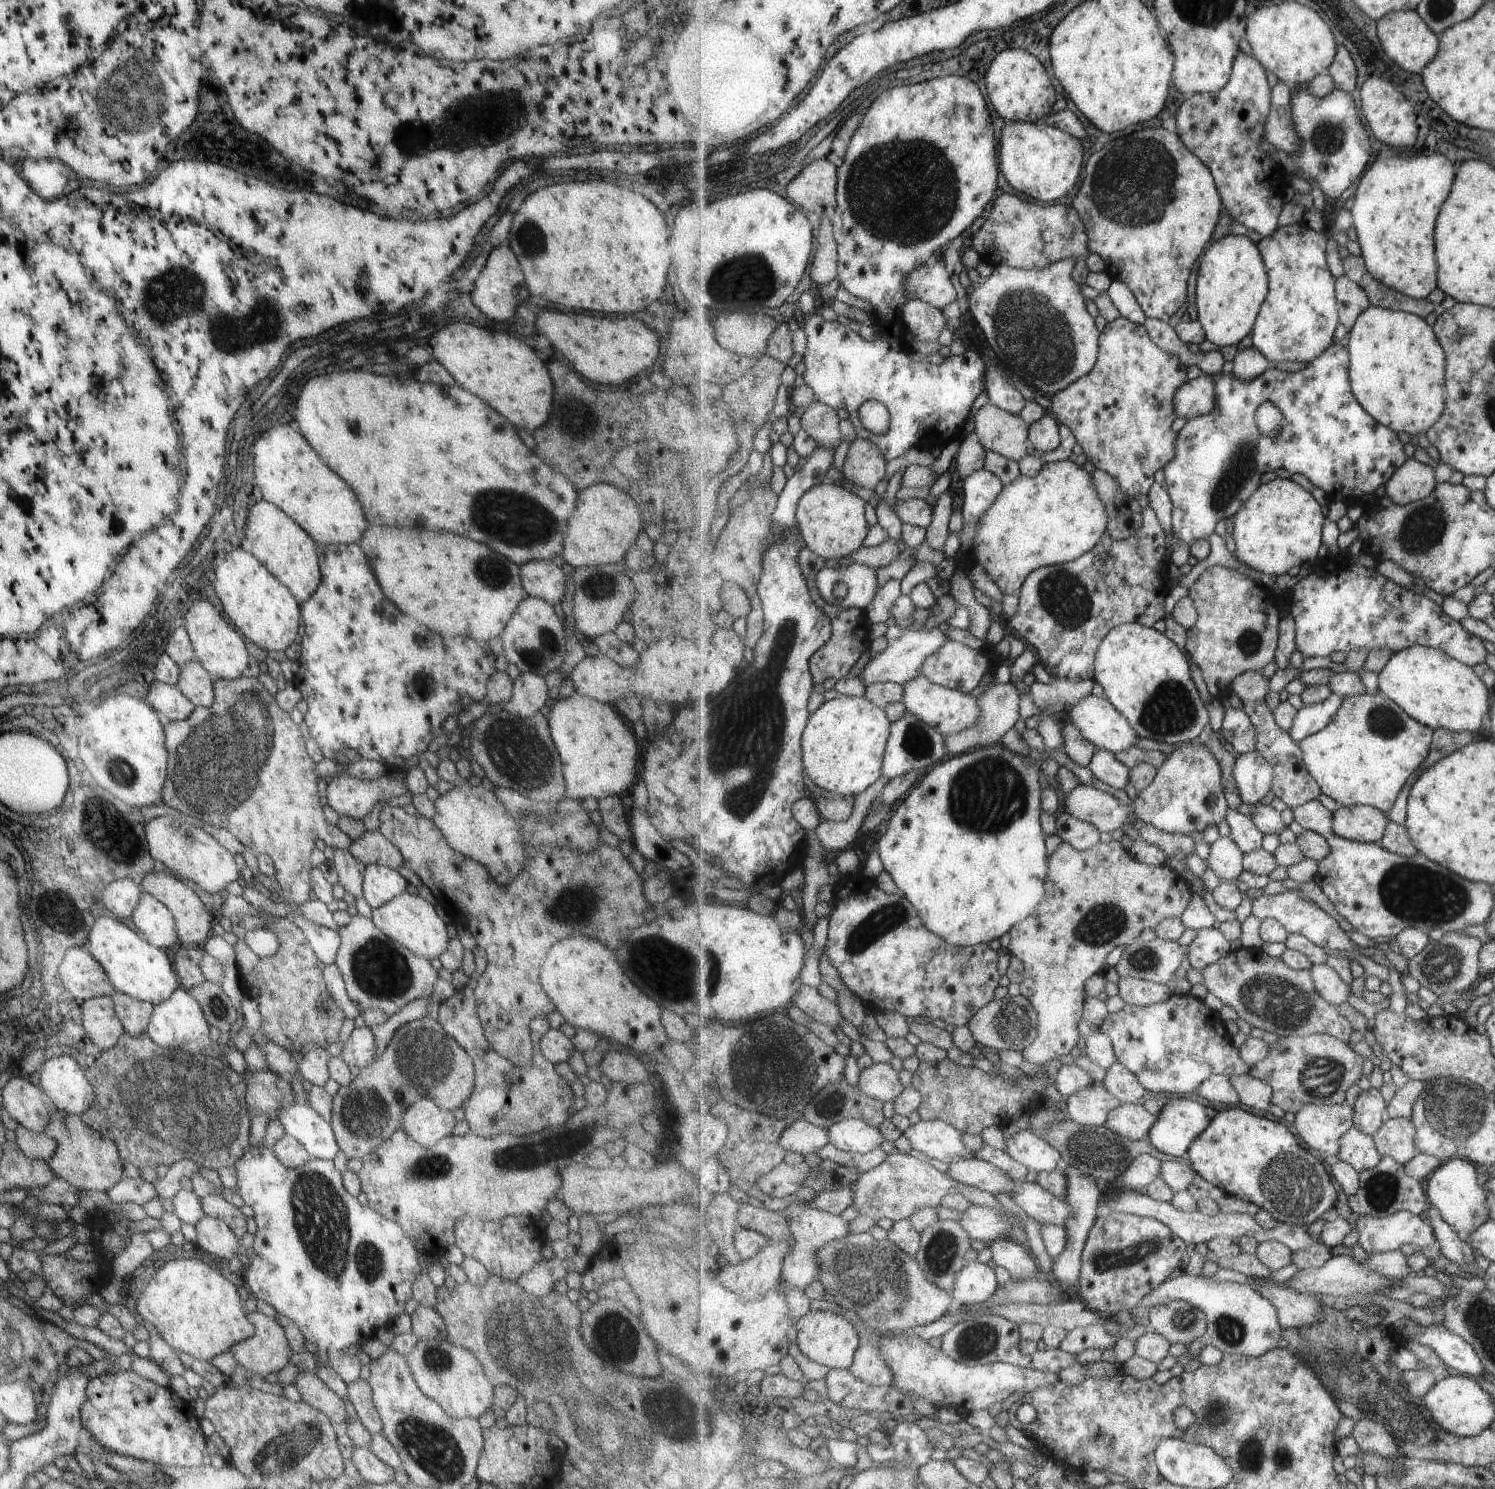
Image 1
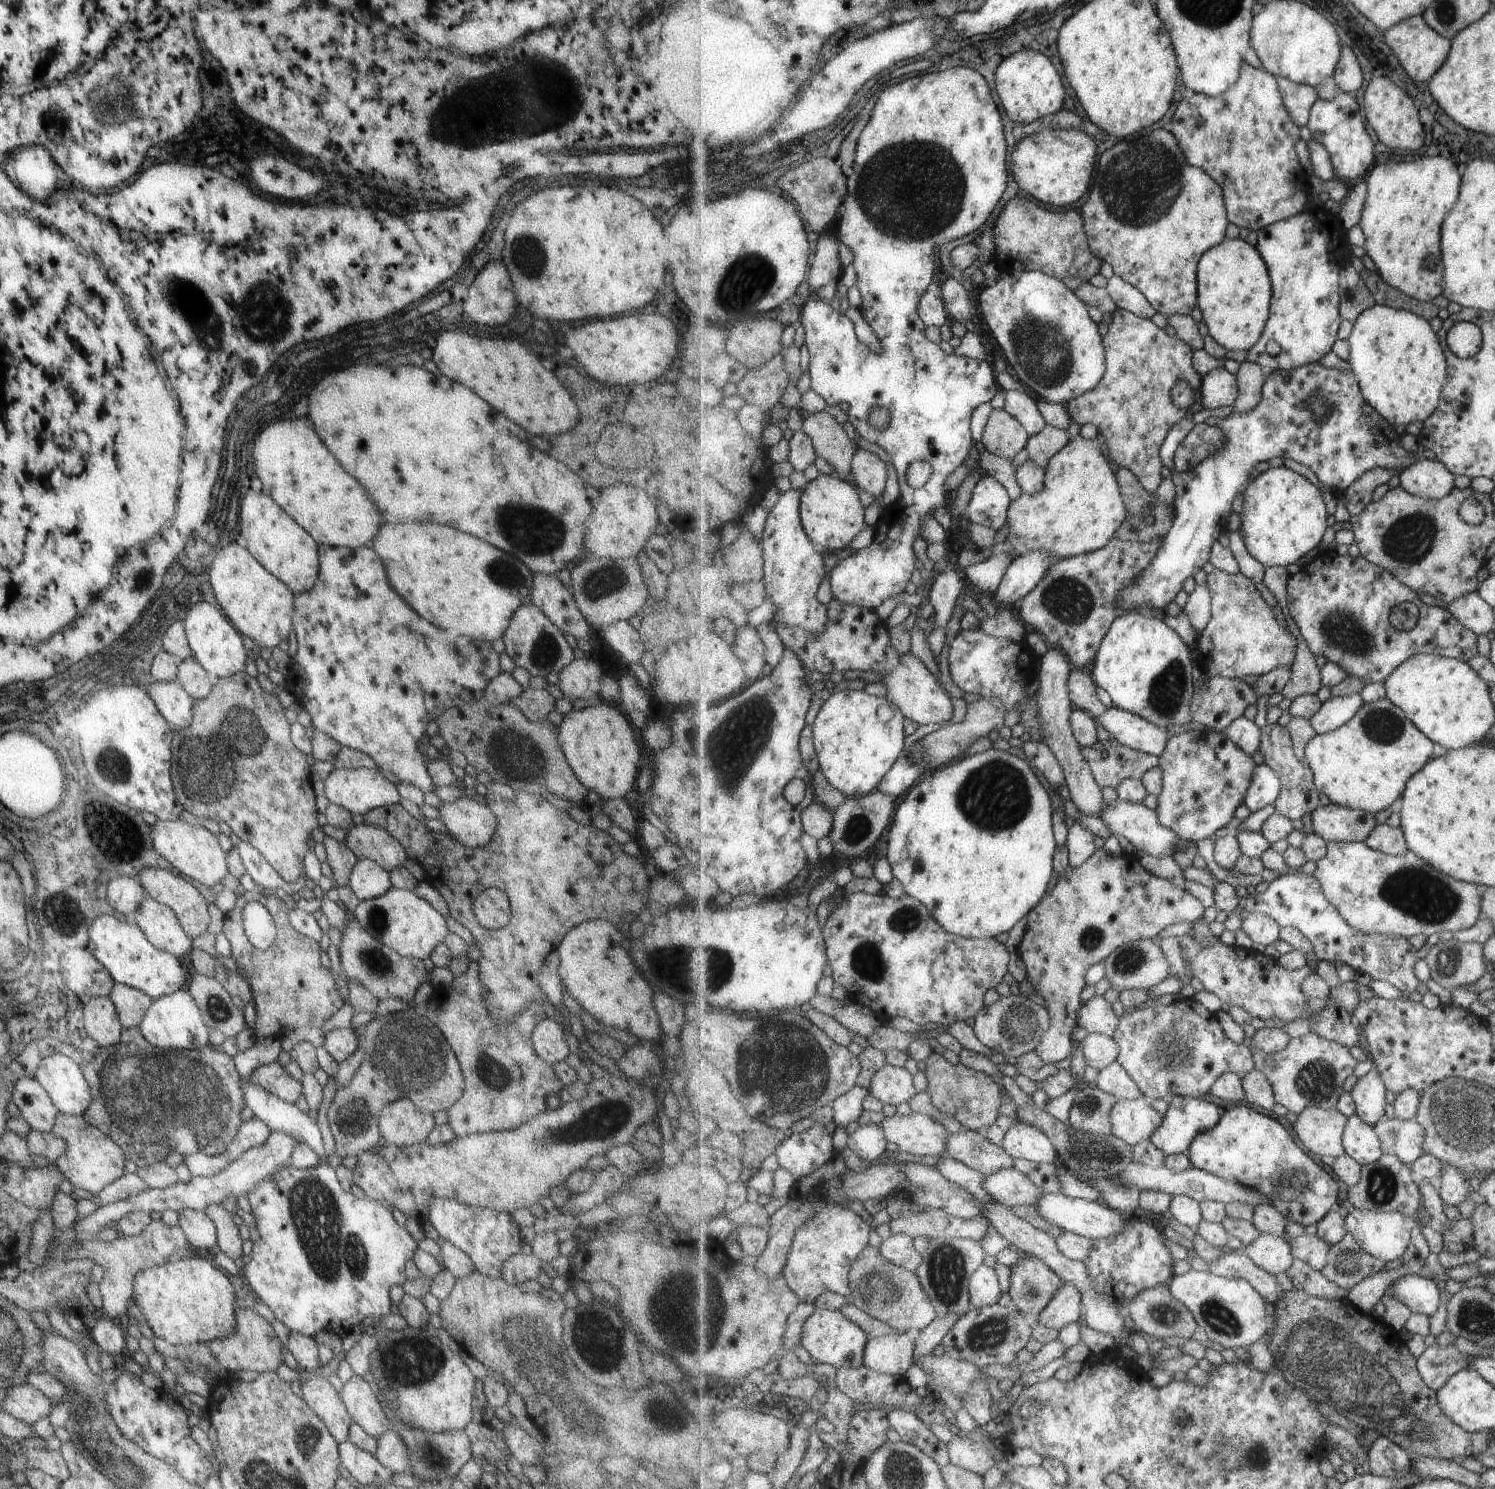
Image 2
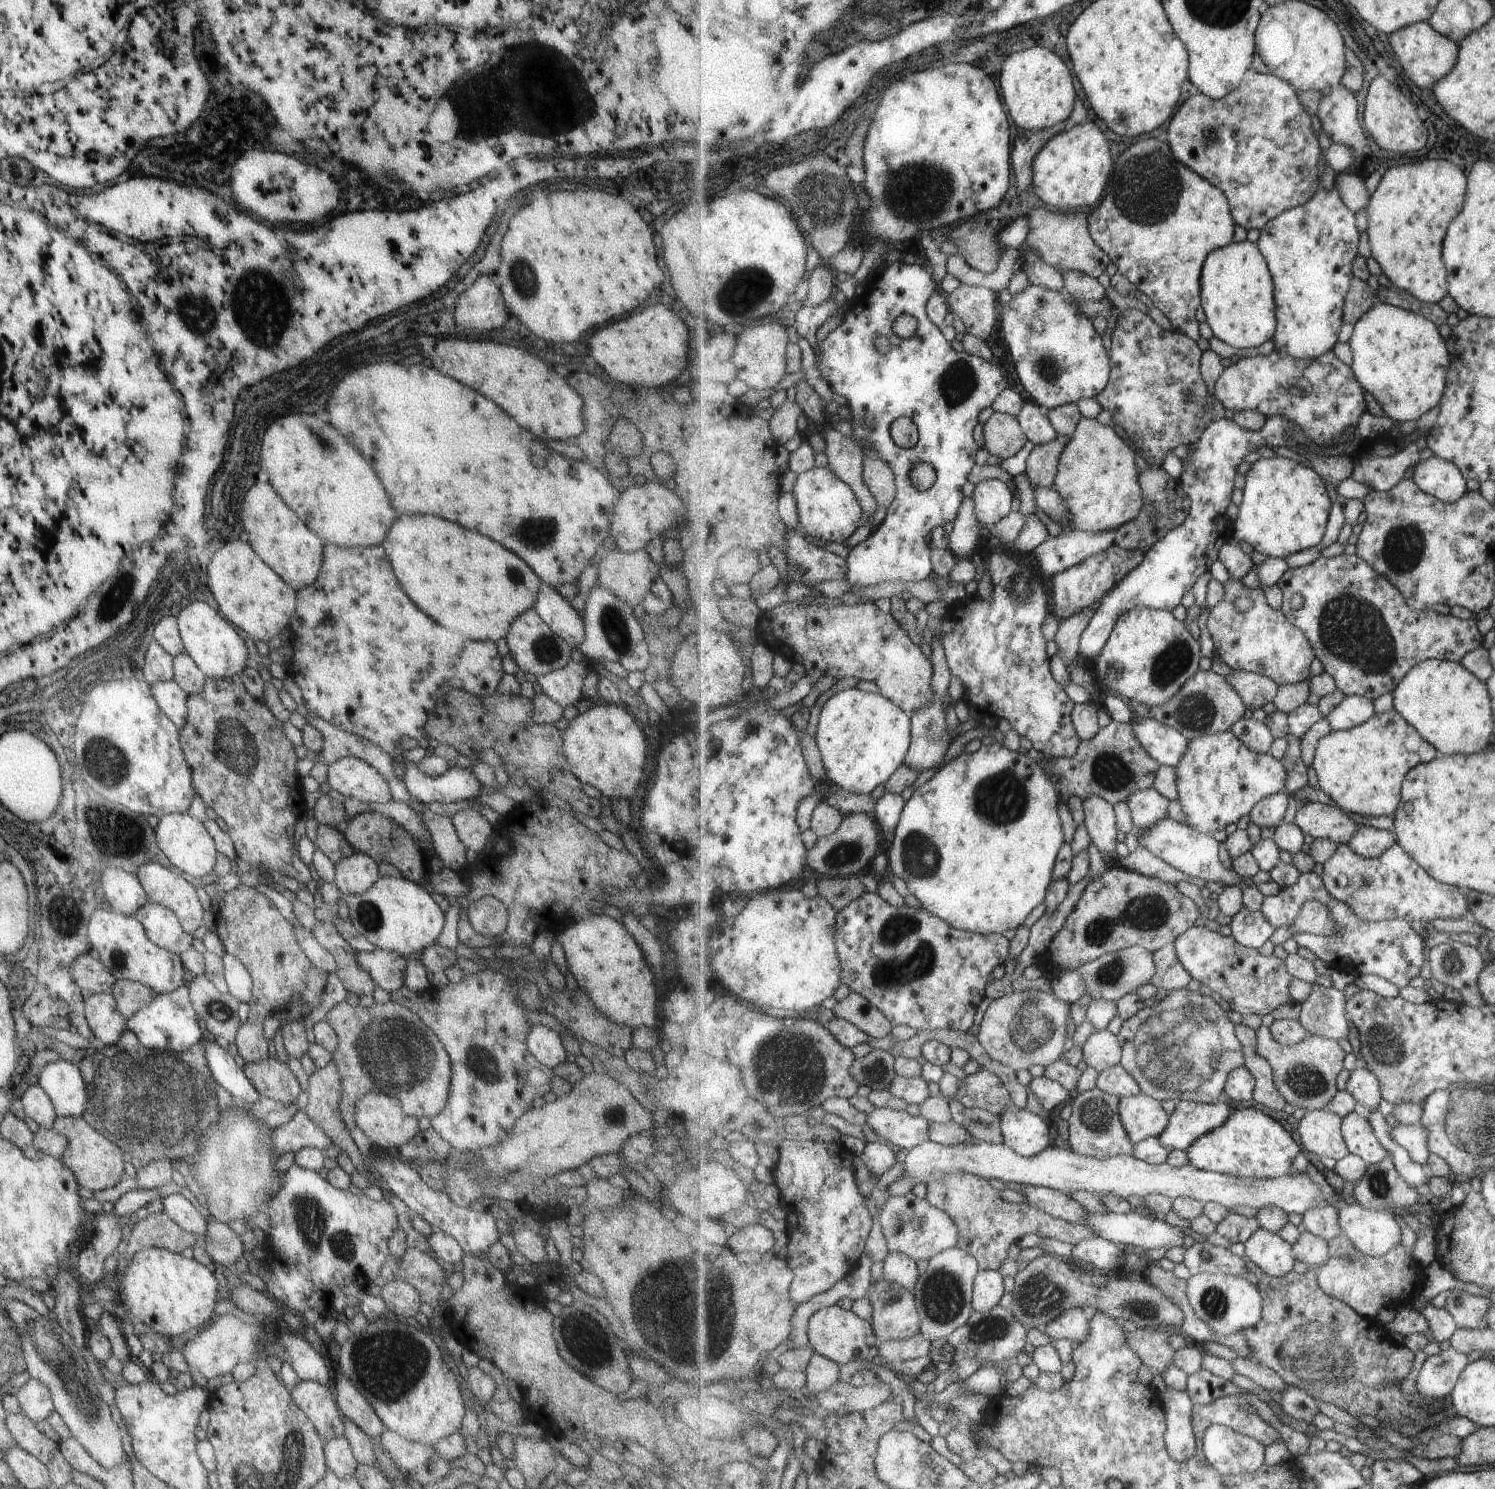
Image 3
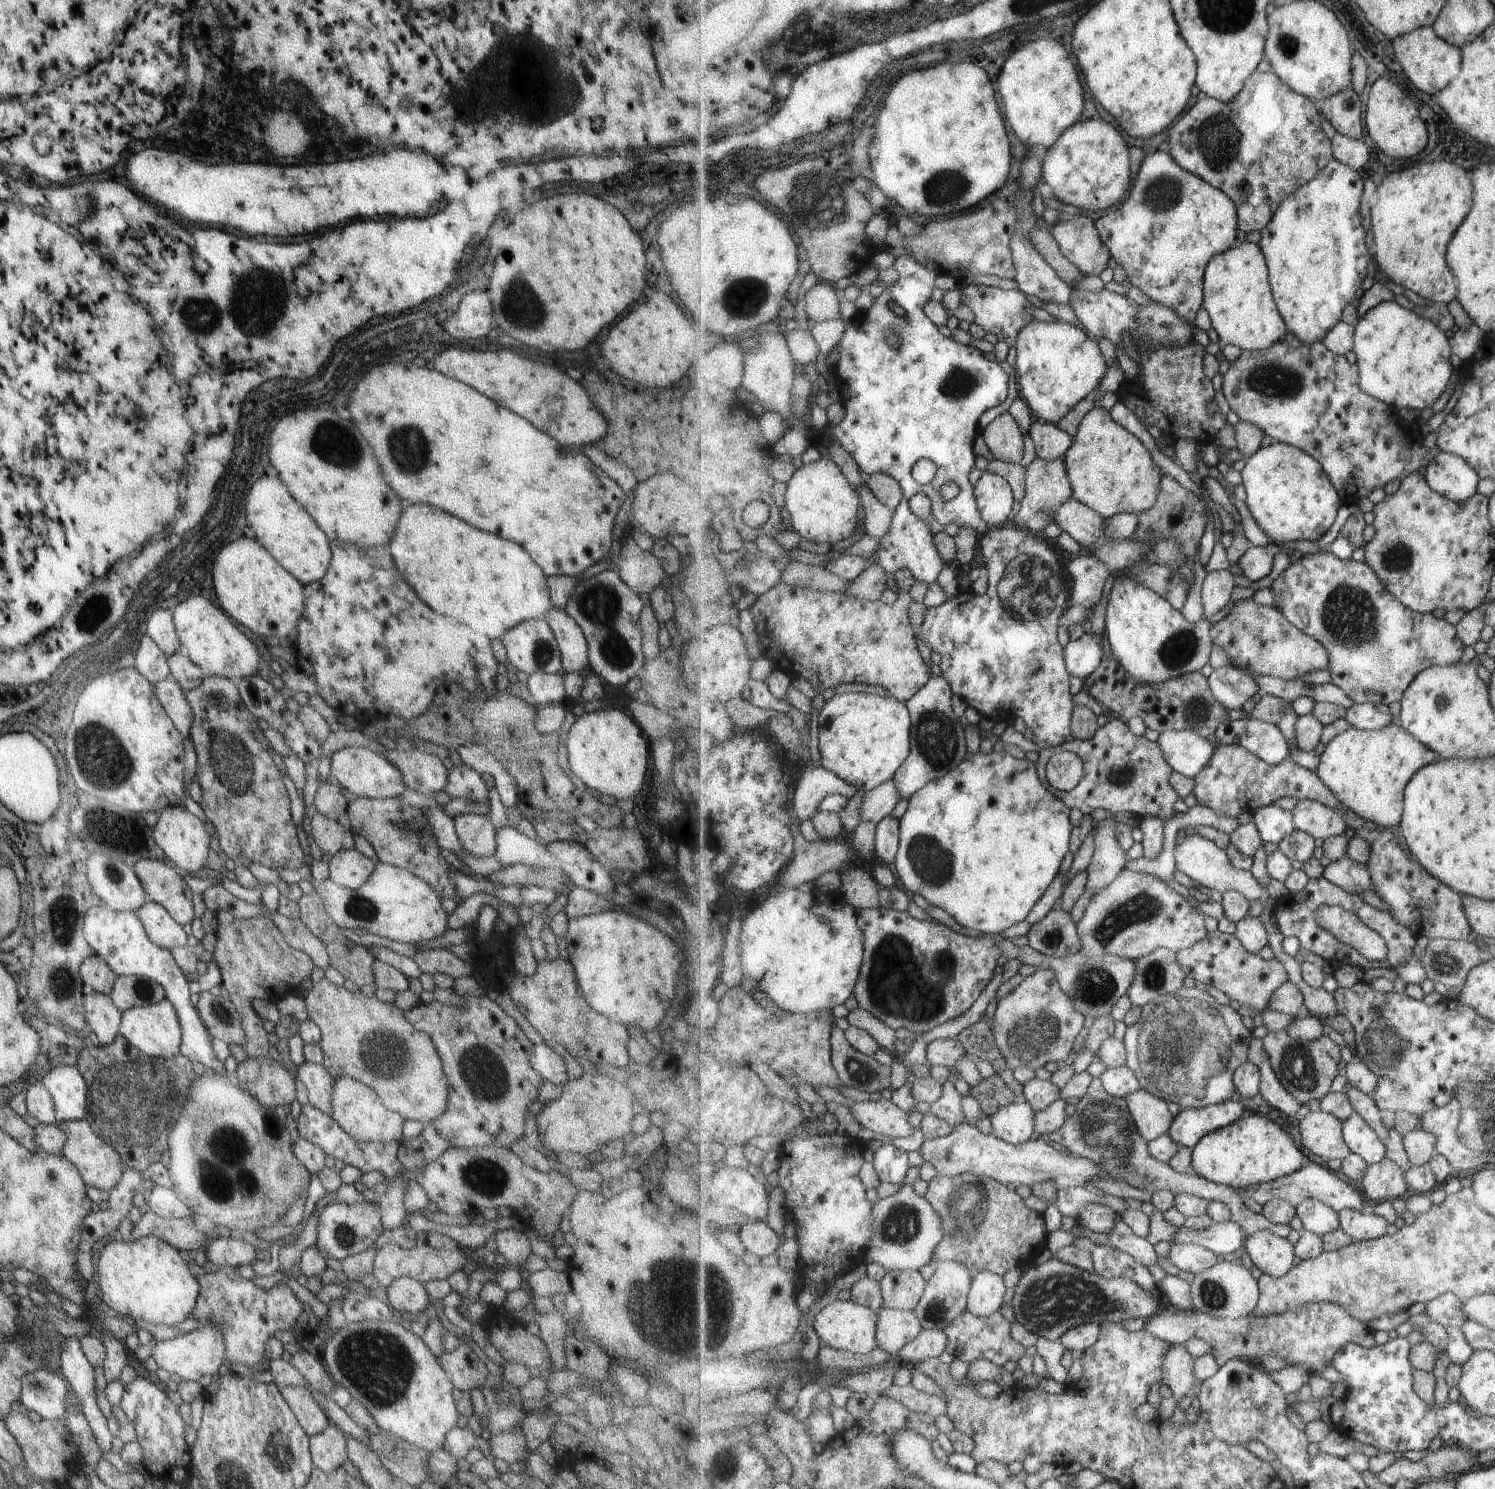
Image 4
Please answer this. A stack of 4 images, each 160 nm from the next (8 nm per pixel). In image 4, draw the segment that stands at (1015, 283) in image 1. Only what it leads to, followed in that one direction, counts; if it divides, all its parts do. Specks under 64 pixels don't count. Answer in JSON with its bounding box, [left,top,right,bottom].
[1015,318,1107,425]

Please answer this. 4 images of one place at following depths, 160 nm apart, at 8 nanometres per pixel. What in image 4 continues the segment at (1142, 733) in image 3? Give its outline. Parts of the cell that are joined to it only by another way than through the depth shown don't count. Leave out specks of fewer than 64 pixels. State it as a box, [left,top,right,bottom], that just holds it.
[1157,729,1216,779]

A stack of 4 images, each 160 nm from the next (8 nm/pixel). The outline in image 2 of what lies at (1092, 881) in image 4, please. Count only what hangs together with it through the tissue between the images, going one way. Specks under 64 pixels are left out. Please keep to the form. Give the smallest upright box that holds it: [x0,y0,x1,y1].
[1036,647,1103,817]

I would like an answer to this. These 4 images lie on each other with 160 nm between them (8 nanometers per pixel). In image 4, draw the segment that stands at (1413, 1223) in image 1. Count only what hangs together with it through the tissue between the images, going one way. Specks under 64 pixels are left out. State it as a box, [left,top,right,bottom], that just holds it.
[1340,1209,1389,1241]

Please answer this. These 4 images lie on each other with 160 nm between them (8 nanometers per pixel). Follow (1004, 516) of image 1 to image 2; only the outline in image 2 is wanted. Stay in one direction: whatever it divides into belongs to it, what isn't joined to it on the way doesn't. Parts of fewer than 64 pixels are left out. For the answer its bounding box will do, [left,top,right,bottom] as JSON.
[1006,436,1127,562]

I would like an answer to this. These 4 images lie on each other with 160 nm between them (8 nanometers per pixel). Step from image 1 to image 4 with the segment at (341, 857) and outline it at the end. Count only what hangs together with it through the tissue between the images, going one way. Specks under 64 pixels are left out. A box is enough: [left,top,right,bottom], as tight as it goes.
[306,812,354,855]

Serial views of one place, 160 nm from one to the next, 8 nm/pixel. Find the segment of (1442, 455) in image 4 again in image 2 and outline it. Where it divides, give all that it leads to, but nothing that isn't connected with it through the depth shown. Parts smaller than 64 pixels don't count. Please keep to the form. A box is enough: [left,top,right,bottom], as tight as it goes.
[1398,458,1455,499]

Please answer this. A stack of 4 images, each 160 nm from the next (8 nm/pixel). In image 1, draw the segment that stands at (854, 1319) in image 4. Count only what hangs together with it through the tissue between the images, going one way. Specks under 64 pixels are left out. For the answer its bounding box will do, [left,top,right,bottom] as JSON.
[795,1309,862,1369]

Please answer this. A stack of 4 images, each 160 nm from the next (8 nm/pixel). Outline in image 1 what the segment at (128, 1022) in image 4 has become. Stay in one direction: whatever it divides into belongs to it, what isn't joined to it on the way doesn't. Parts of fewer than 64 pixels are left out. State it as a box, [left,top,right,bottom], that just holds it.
[144,987,220,1057]

